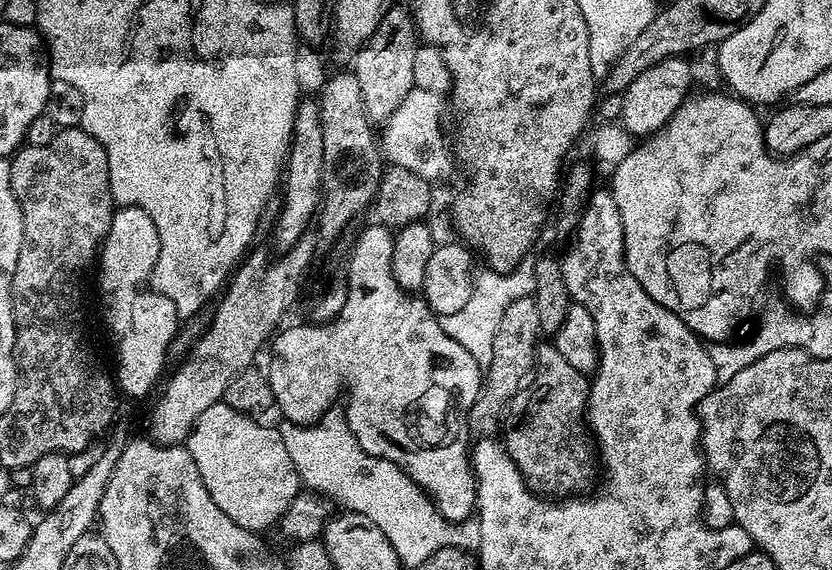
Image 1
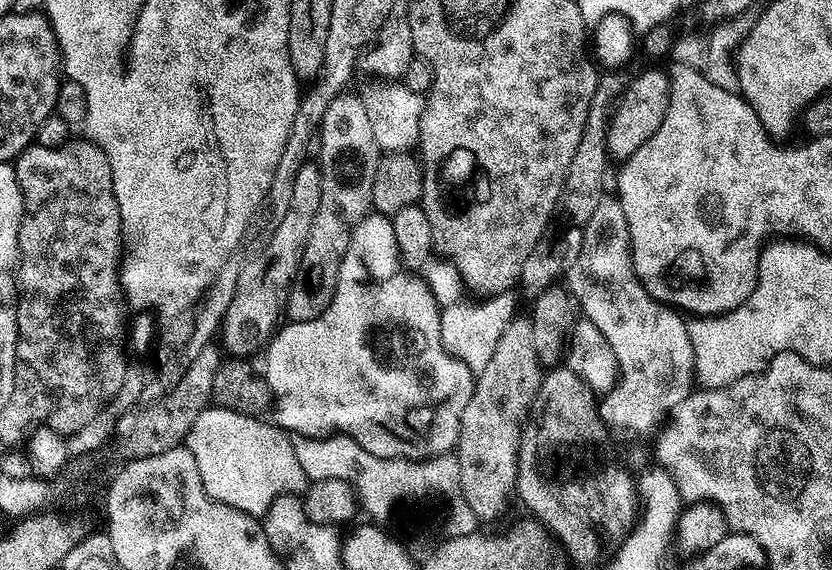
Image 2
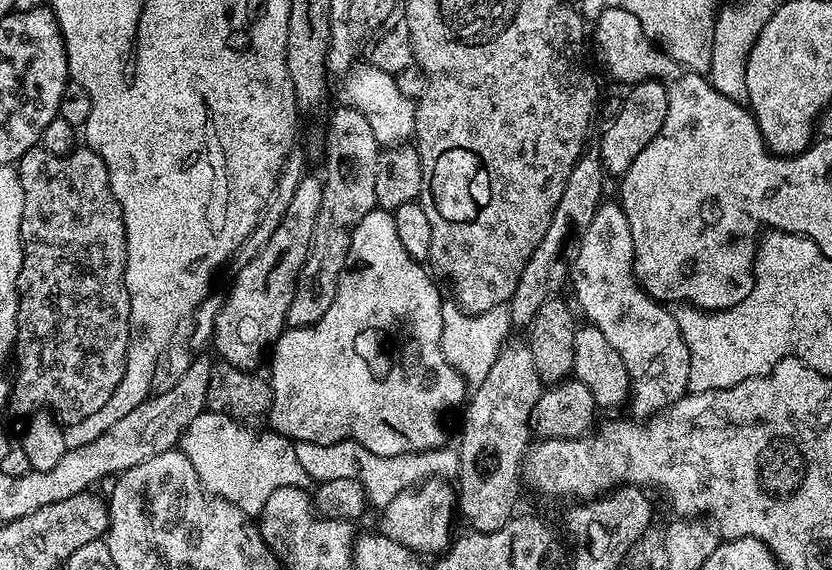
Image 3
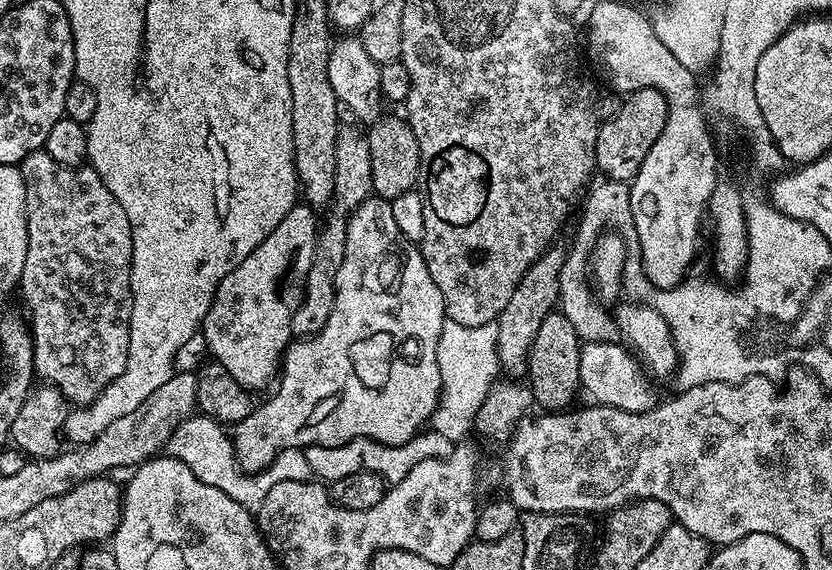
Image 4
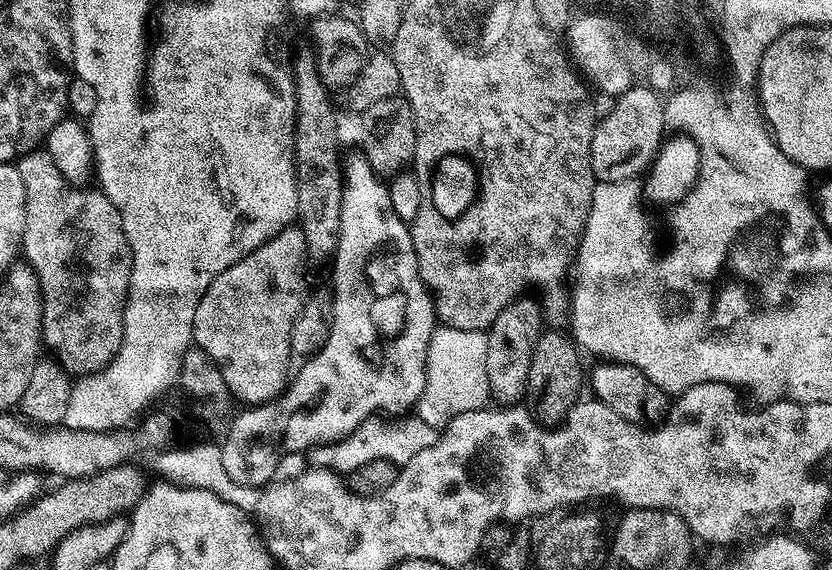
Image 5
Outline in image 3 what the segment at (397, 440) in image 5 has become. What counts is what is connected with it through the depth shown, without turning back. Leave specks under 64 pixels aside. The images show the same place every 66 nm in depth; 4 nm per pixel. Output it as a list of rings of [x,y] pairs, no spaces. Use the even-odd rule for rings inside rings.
[[[340,440],[337,444],[299,442],[296,444],[296,449],[298,462],[302,462],[309,481],[319,482],[330,478],[360,480],[368,495],[369,505],[376,510],[383,510],[394,498],[398,498],[398,494],[402,494],[408,488],[415,488],[433,478],[452,478],[460,471],[459,451],[451,446],[397,456],[370,454],[370,450],[366,450],[352,440]]]

